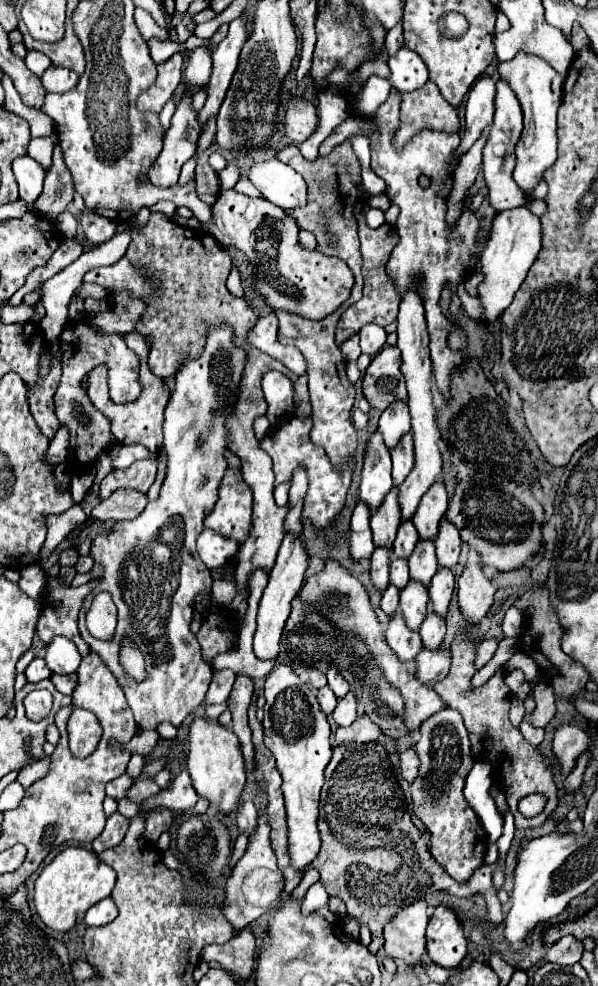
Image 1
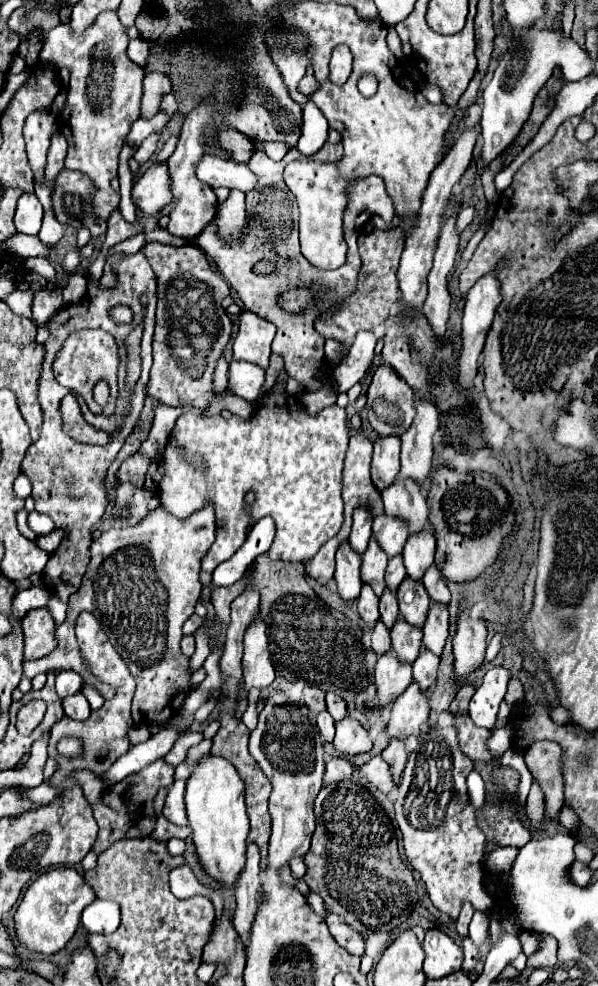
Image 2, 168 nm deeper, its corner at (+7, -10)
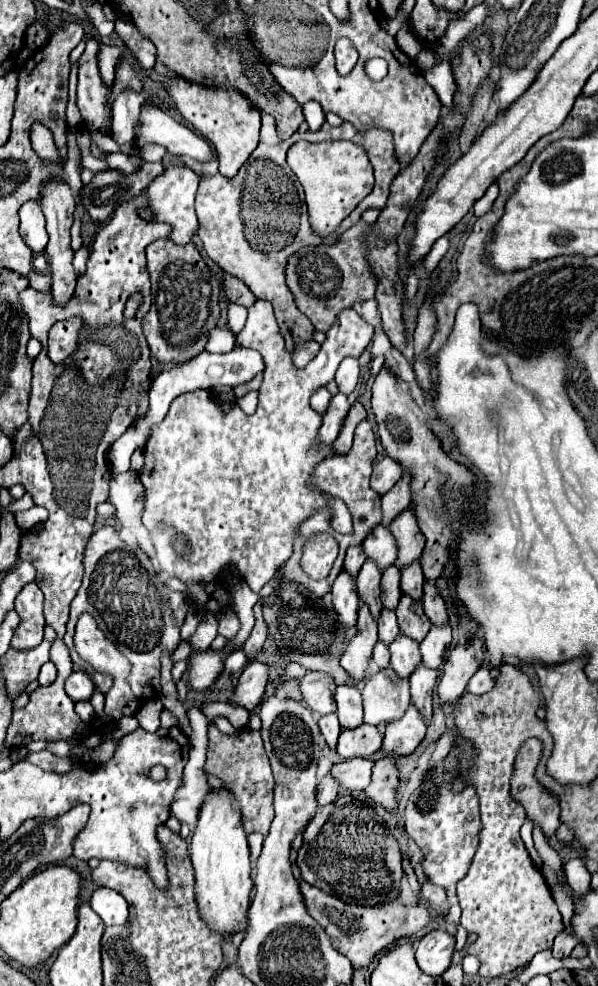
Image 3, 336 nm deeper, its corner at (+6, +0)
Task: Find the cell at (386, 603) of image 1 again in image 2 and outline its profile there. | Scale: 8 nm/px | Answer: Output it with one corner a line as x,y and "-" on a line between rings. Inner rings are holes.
379,620
377,626
373,628
373,652
377,656
391,652
391,640
389,640
389,630
385,628
385,624

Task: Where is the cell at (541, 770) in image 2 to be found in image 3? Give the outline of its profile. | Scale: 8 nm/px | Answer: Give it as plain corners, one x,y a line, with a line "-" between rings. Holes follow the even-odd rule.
530,738
524,742
512,778
512,796
526,808
528,818
534,824
540,824
546,836
552,836
560,826
560,802
556,794
546,790
536,780
536,766
542,758
542,742

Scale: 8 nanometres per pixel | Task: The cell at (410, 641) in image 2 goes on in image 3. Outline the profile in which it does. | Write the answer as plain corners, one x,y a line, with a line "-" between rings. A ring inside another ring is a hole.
406,634
396,636
396,640
390,644
390,654
390,666
396,670
398,676
410,676
420,662
418,642
408,638

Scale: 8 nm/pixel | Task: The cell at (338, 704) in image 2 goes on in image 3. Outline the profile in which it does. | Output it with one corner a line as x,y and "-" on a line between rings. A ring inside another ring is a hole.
338,686
336,688
336,714
340,718
342,728
352,728
362,724
362,696
354,686

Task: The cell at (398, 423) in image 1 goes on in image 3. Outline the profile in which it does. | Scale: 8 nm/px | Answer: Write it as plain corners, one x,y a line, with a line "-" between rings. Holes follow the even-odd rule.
388,454
378,456
374,460
374,464
372,464
372,480
370,480
370,486
378,494
386,494
390,490
390,486
398,482
400,474
402,474
400,462
396,462
394,458
390,458

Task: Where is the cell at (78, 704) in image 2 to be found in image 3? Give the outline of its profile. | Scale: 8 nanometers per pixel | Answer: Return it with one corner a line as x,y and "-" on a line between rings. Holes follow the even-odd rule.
88,700
76,702
74,706
76,706
76,714
78,714
78,716
80,716
84,722
90,722
90,720
94,718
94,708
92,708
92,704
90,704

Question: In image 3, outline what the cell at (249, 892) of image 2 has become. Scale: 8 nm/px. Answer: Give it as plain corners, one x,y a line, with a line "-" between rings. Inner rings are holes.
250,834
248,836
248,844
250,844
250,860
252,860
252,870
256,868
256,860
262,852
262,842
264,842
264,836
262,834

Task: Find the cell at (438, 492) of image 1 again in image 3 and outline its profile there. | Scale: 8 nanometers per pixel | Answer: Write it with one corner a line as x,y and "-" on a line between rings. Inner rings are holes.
420,560
410,562
400,572
402,572
402,580
400,580
402,594
408,594
410,598
420,600
422,598
422,584
424,584
424,574
420,570

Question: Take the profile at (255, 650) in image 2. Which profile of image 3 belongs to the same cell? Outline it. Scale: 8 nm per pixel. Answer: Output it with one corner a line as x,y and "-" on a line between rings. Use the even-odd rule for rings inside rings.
252,660
250,664
246,664
246,668
236,684
232,704
254,710
262,700
264,688
268,684
268,674
270,674
270,666
260,660

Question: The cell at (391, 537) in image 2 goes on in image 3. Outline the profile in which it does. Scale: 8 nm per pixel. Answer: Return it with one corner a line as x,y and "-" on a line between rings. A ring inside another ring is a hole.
384,524
374,526
372,534
368,534
368,538
364,540
362,546
364,546
366,556
372,558
372,560
376,560
382,570
396,562
398,542
392,536
392,532
388,530
388,526
384,526

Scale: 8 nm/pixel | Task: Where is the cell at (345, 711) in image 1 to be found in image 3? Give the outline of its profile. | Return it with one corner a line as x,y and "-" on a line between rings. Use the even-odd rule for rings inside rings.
362,724
340,732
336,752
342,758
370,758
382,746
382,734
372,724

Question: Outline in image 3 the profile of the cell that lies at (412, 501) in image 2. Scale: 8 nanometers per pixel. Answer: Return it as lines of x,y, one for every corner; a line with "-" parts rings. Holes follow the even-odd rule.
412,504
408,508
404,508
390,524
390,532
396,536
398,548
400,548
398,558
396,558
398,568
420,558
420,554
424,550
424,534
418,528
418,520
416,520
416,514
412,508
414,508

